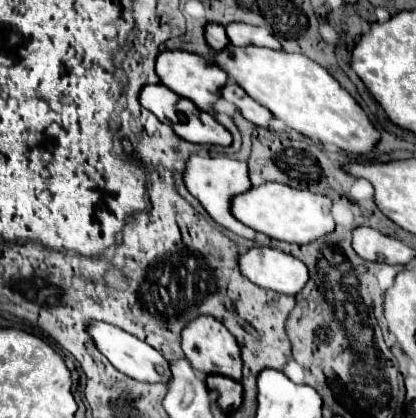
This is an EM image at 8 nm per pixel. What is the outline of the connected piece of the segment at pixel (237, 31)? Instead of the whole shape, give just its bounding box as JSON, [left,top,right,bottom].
[225,22,281,50]

